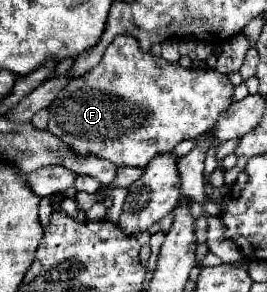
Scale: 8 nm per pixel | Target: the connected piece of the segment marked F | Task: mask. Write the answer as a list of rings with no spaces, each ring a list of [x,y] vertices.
[[[120,35],[108,45],[102,61],[94,69],[78,79],[72,79],[58,93],[48,107],[48,131],[68,143],[76,155],[104,157],[118,167],[144,167],[154,155],[168,153],[180,141],[198,139],[208,133],[218,115],[234,103],[232,97],[234,85],[224,73],[210,67],[184,69],[178,63],[168,63],[164,57],[154,57],[148,51],[142,51],[134,37]]]

